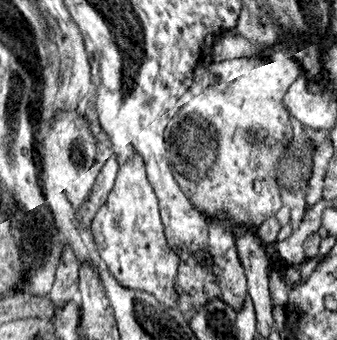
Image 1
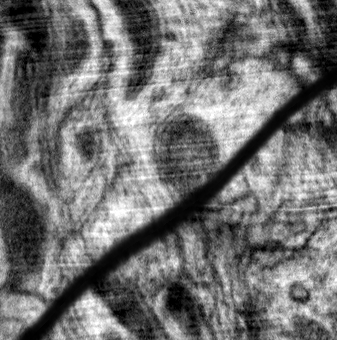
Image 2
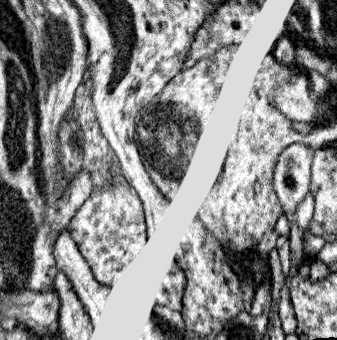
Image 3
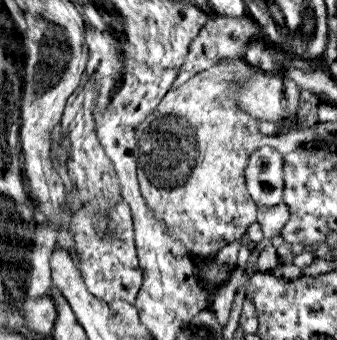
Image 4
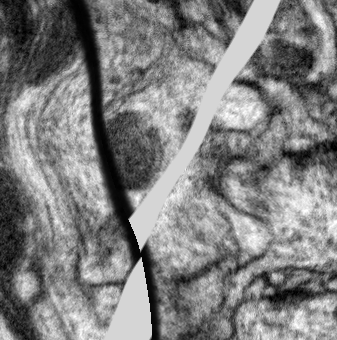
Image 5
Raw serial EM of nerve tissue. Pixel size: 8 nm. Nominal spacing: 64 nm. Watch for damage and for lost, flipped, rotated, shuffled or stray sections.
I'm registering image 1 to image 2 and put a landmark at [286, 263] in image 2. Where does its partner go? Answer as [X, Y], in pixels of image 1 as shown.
[313, 275]

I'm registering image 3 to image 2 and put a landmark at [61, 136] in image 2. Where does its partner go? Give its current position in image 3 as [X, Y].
[61, 138]

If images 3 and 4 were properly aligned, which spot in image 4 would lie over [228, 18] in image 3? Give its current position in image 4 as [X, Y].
[231, 29]

